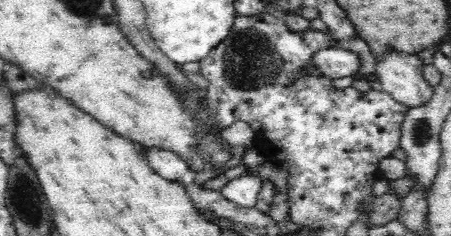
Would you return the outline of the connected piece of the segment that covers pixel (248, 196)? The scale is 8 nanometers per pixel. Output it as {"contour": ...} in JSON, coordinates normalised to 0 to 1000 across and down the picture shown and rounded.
{"contour":[[[543,737],[503,771],[486,809],[501,847],[537,881],[563,881],[581,775],[576,742]]]}

